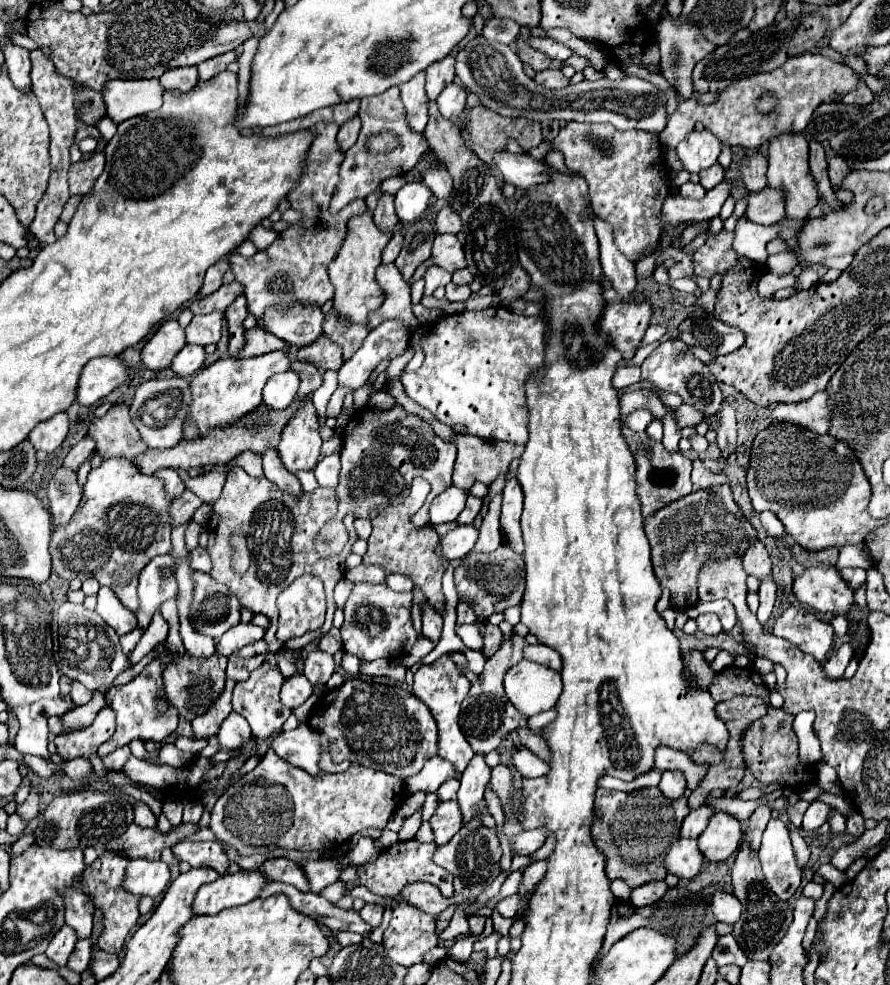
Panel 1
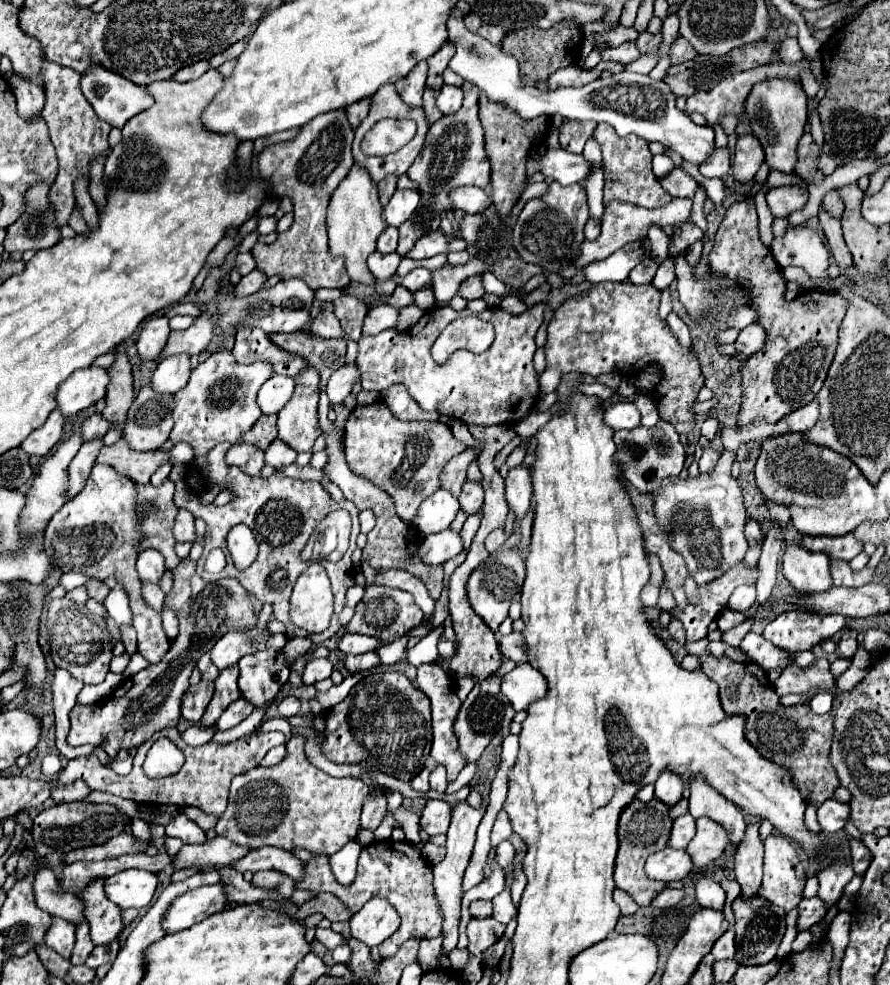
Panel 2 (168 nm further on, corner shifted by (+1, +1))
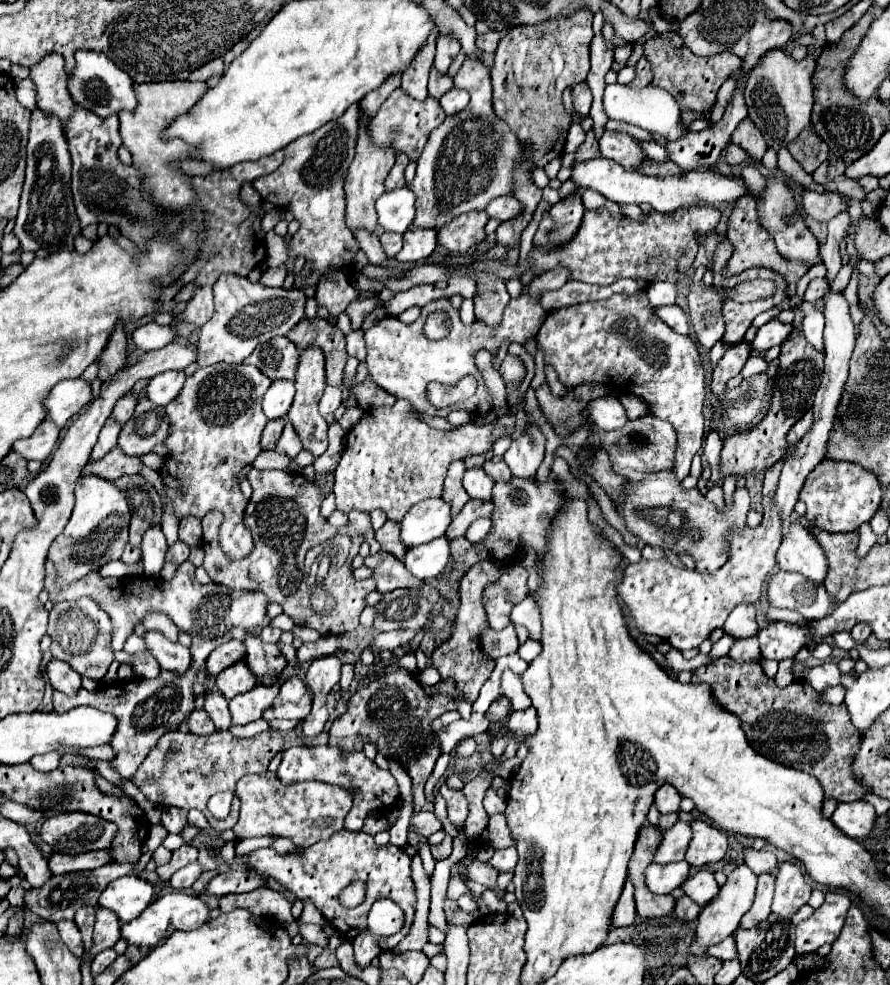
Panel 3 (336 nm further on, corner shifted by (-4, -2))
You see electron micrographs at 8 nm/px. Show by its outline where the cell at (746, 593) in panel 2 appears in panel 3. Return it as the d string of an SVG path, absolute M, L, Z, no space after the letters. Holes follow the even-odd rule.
M740 604L732 610L724 624L724 632L732 638L750 638L758 634L758 624L756 624L756 608L754 604Z

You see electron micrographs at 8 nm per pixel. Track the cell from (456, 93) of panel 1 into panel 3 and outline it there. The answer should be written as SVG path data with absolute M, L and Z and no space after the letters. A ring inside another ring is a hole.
M452 88L448 90L442 98L440 98L440 106L442 110L452 116L452 114L458 114L462 112L466 106L468 106L468 100L470 100L470 94L466 90L460 90L460 88Z

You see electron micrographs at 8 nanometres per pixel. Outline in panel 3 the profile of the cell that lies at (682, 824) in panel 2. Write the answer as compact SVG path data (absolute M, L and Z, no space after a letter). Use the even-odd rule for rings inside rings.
M676 822L672 828L668 828L656 848L654 854L654 862L656 864L670 864L670 862L678 862L684 860L684 852L686 846L690 842L692 830L688 822Z

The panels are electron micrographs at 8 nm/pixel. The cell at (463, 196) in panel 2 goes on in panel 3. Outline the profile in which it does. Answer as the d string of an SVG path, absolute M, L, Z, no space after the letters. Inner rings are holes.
M502 196L490 202L486 212L490 218L498 218L500 222L506 222L506 220L516 218L522 212L522 204L514 196Z

